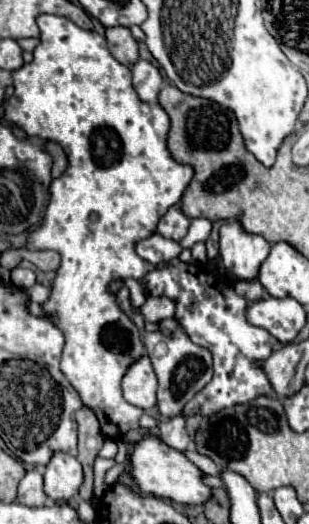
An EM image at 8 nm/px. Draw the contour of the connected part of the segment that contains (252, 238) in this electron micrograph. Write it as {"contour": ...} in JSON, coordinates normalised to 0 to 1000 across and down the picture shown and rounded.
{"contour":[[[744,422],[712,433],[718,506],[764,529],[828,529],[867,483],[874,464],[841,448],[796,445],[777,422]]]}

